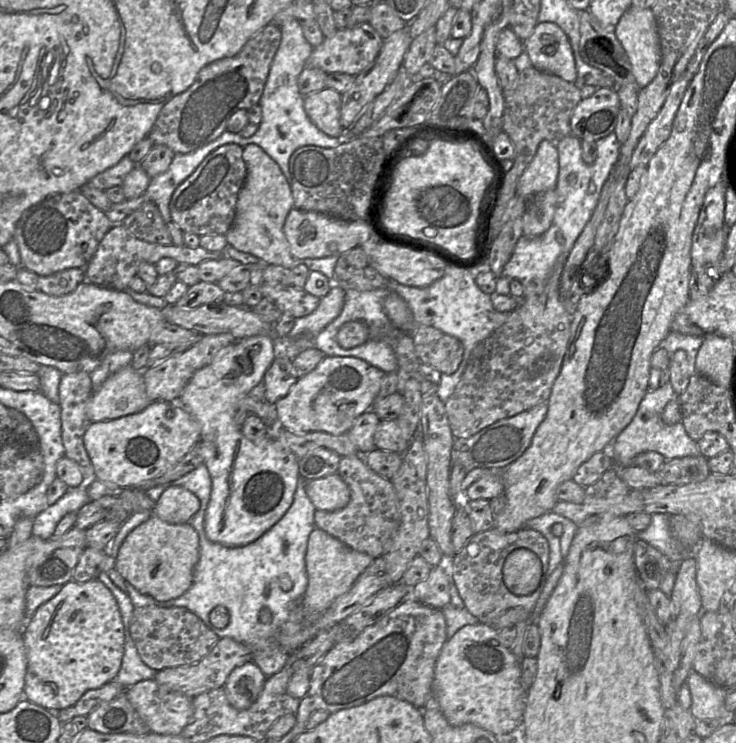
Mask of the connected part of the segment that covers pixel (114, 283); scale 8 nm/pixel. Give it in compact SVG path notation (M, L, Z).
M122 224L112 225L106 233L94 253L92 259L85 269L85 281L97 286L111 288L118 291L125 290L136 276L141 263L157 263L161 258L169 257L178 264L192 264L198 266L201 262L208 259L219 259L224 257L223 251L208 251L200 246L189 248L187 246L163 246L148 243L135 238Z

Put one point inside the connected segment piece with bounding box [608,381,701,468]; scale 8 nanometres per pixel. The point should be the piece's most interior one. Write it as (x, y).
(646, 432)

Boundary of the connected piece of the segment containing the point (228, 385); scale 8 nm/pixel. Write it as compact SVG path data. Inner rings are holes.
M251 336L222 348L207 366L198 370L183 388L179 403L199 422L203 464L211 478L211 494L205 512L204 530L207 538L226 546L245 546L262 536L274 526L291 506L296 491L299 474L297 458L278 440L283 428L274 404L255 401L253 414L261 419L266 427L265 440L249 440L235 423L237 403L258 383L275 359L275 338L270 336Z

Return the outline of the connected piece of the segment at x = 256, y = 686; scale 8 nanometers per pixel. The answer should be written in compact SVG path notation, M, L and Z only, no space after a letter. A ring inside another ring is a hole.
M253 661L234 668L224 685L228 702L238 710L248 709L262 692L266 679Z

